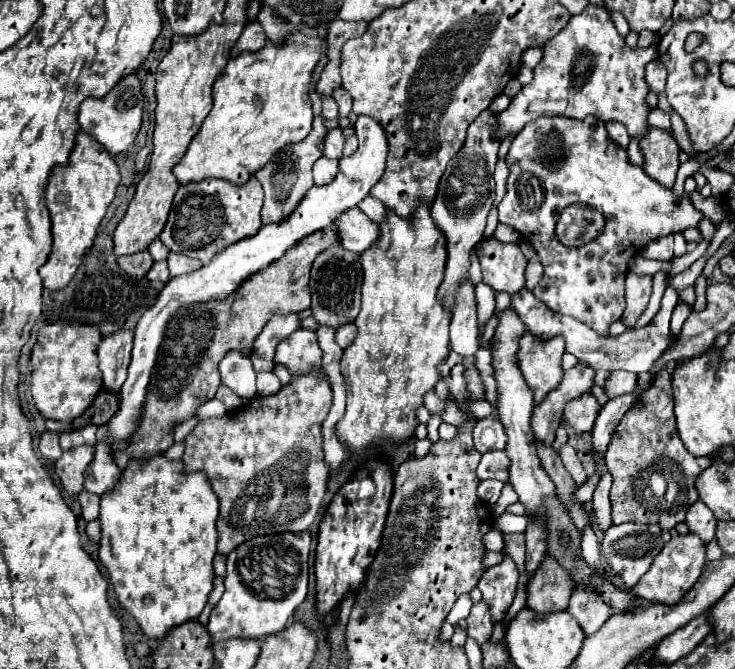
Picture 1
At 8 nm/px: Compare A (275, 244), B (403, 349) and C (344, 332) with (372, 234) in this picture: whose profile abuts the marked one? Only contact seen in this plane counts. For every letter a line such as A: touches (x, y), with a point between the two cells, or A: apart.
A: touches (345, 212)
B: touches (375, 244)
C: apart

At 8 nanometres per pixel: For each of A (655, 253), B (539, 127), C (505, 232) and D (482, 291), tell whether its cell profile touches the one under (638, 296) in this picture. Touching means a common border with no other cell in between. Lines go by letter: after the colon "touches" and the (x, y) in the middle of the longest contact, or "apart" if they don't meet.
A: apart
B: touches (624, 296)
C: apart
D: apart

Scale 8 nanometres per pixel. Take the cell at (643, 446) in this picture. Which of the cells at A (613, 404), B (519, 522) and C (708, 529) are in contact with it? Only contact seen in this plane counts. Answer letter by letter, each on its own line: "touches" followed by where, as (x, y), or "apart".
A: touches (619, 422)
B: apart
C: touches (685, 512)

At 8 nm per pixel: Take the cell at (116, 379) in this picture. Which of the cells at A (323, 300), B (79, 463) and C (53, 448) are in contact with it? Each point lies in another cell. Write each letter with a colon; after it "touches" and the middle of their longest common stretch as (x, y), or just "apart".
A: apart
B: apart
C: apart

